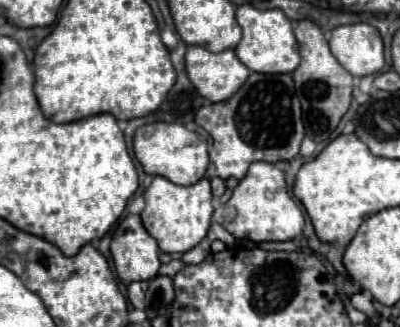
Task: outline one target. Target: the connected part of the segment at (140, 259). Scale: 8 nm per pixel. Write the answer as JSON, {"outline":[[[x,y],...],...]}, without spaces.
{"outline":[[[127,215],[115,229],[111,255],[123,283],[149,281],[159,271],[159,247],[145,231],[139,215]]]}

